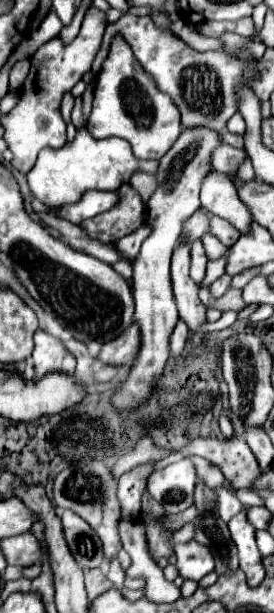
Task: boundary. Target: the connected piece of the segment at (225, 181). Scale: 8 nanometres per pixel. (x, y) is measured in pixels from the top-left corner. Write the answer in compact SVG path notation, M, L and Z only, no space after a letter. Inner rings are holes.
M212 170L204 176L200 188L200 202L206 212L228 220L242 236L250 234L252 216L244 202L240 202L236 188L226 174Z

